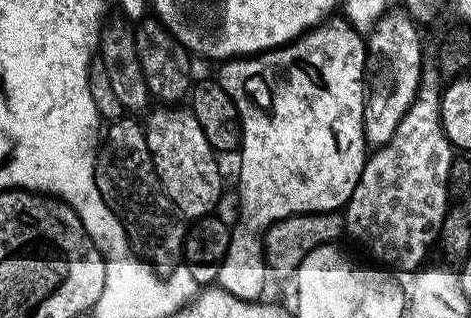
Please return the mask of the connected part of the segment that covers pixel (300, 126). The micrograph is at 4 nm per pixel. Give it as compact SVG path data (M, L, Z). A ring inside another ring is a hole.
M332 16L326 24L321 24L306 34L300 35L293 42L279 46L276 50L265 50L262 54L253 54L243 58L229 58L218 70L220 87L228 93L230 100L238 108L240 117L240 219L236 226L231 227L232 239L226 252L226 260L222 260L222 268L218 279L219 289L230 292L230 296L238 296L238 300L255 302L261 297L264 285L268 282L269 267L266 265L266 255L262 235L268 227L284 218L299 214L334 214L343 211L347 206L358 180L362 176L362 168L366 161L366 143L364 141L364 95L366 93L366 67L368 64L368 47L366 38L361 31L354 29L343 17Z

